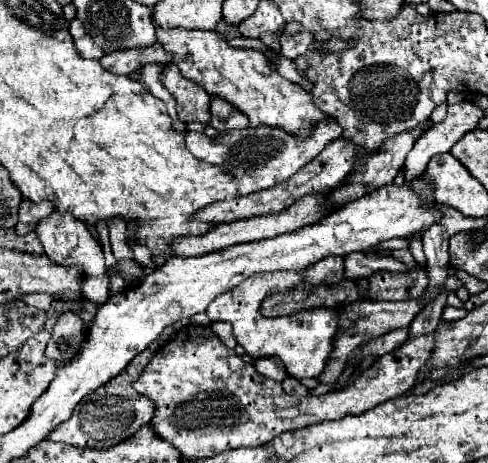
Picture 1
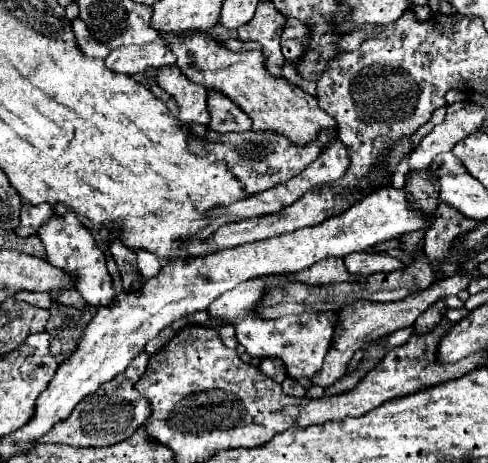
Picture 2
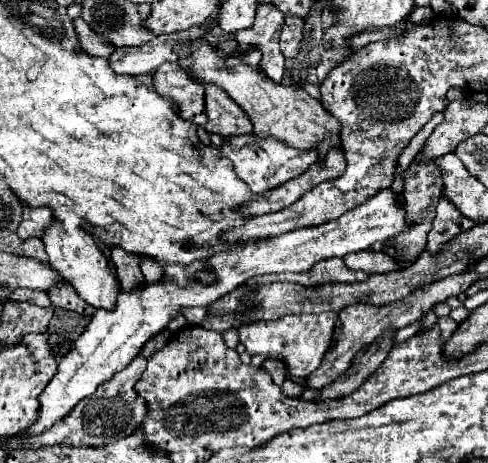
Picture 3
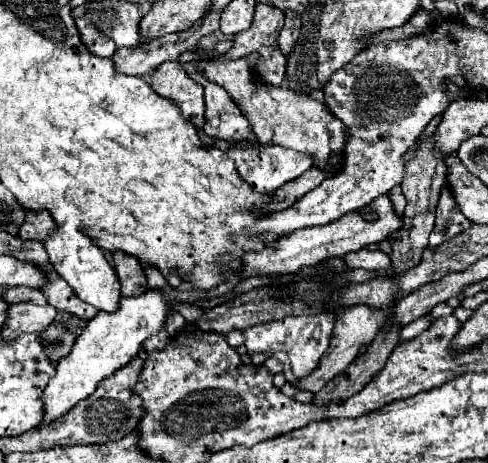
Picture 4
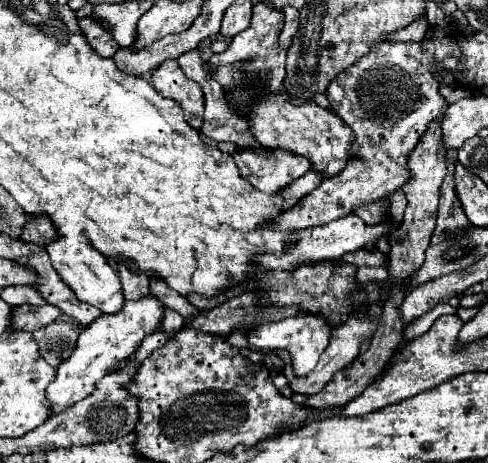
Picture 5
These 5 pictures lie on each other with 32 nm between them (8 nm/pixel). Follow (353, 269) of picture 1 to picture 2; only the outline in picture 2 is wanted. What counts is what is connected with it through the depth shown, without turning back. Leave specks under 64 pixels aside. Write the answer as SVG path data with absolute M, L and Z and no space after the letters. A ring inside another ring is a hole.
M354 252L344 256L344 264L352 274L370 276L374 272L402 270L404 264L386 252Z

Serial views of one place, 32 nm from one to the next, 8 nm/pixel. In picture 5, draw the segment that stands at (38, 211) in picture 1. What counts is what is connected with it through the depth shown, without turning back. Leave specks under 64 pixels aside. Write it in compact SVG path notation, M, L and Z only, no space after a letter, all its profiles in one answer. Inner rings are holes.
M44 216L42 218L30 218L24 226L24 232L22 232L24 242L40 244L42 248L46 248L48 240L52 240L52 238L56 238L54 226L50 220L44 220Z

